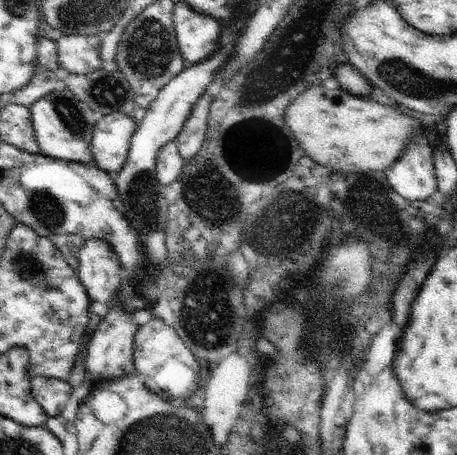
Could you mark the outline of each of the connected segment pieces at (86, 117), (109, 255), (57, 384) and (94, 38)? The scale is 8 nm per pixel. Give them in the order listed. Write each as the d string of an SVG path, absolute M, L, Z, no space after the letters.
M60 88L36 101L30 107L35 138L40 153L56 160L90 164L94 162L92 137L97 114L84 104L71 90Z
M96 238L86 240L86 244L82 246L79 256L78 278L86 287L86 292L91 302L100 302L110 305L112 299L118 294L120 280L124 272L121 268L120 258L116 251L104 240L96 240Z
M35 376L31 378L32 396L44 409L49 418L60 416L71 399L73 387L68 381L54 377Z
M62 35L55 41L58 66L69 74L87 75L102 69L99 35Z

